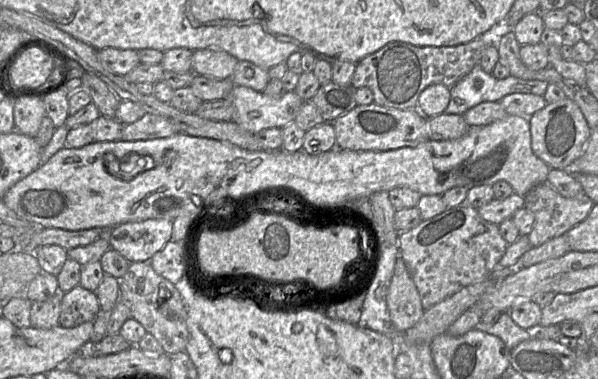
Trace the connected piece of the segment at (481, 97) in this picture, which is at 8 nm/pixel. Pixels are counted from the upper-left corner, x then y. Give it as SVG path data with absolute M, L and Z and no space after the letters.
M476 65L472 71L450 90L450 101L445 110L448 114L463 115L482 102L499 102L512 93L530 93L543 96L548 87L541 80L524 80L512 75L496 79Z

